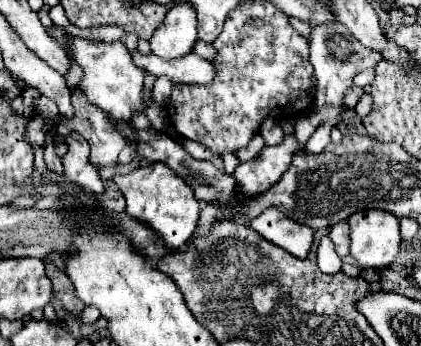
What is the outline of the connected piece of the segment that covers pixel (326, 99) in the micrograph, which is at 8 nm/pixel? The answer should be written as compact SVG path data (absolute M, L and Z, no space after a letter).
M341 22L337 24L327 24L323 28L313 28L311 32L311 40L309 40L309 62L315 68L315 78L317 78L317 94L311 102L311 106L307 108L307 112L301 112L295 120L295 134L297 142L303 146L309 136L325 122L337 122L343 112L347 112L349 108L343 104L343 96L349 90L349 86L353 84L353 78L363 72L365 68L373 68L381 56L371 50L371 48L363 48L363 44L359 44L359 40L355 40L351 36L351 32L347 28L343 28Z

